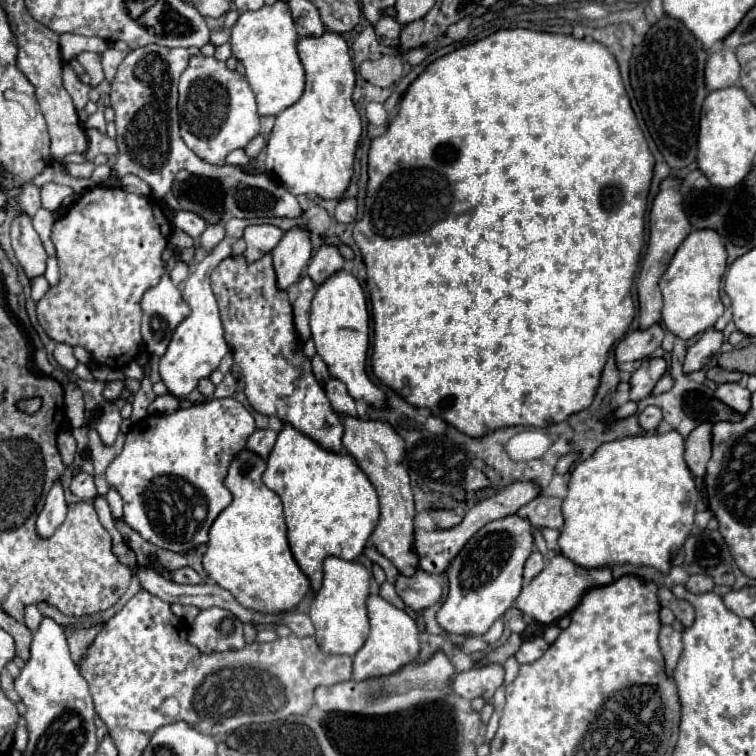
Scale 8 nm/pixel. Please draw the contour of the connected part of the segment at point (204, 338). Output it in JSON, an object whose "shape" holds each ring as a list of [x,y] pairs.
{"shape":[[[221,240],[191,272],[191,276],[185,282],[183,288],[183,300],[189,304],[191,314],[175,328],[171,342],[167,346],[167,352],[159,360],[159,374],[165,382],[169,394],[177,398],[185,398],[191,390],[197,388],[201,378],[209,378],[213,370],[219,368],[219,362],[223,356],[229,354],[229,346],[223,338],[223,326],[219,320],[219,308],[217,300],[211,292],[211,272],[213,268],[223,260],[231,256],[231,244],[227,240]]]}

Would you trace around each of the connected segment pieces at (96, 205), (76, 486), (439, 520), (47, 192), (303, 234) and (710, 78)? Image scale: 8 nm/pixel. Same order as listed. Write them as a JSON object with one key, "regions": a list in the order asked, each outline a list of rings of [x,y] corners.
{"regions":[[[[97,186],[95,190],[89,190],[85,192],[81,198],[75,200],[75,204],[63,214],[57,218],[57,222],[53,224],[53,232],[51,232],[51,240],[53,240],[53,246],[57,250],[57,260],[59,260],[59,272],[61,272],[61,278],[59,278],[59,284],[51,286],[45,296],[37,302],[37,320],[41,324],[41,328],[47,332],[47,336],[55,342],[63,342],[63,344],[69,344],[69,346],[83,346],[85,350],[89,350],[95,358],[95,362],[103,364],[103,366],[109,366],[109,368],[123,368],[125,364],[129,364],[131,360],[135,360],[143,348],[143,340],[141,340],[141,296],[145,290],[149,290],[151,286],[155,286],[163,272],[165,272],[165,264],[163,264],[163,248],[167,246],[167,240],[169,240],[169,232],[171,232],[171,224],[168,217],[165,215],[160,204],[152,196],[137,196],[133,192],[127,192],[123,188],[117,188],[117,186],[111,186],[111,188],[105,188],[105,186]]],[[[79,472],[77,476],[73,476],[71,492],[73,492],[75,496],[79,496],[81,500],[95,498],[95,496],[97,496],[97,488],[95,488],[95,480],[93,480],[93,476],[87,474],[87,472]]],[[[431,510],[431,516],[433,516],[435,524],[439,528],[445,528],[445,530],[457,526],[463,520],[463,516],[457,514],[457,512],[453,512],[453,510]]],[[[53,182],[41,186],[41,202],[51,212],[55,212],[61,206],[61,202],[71,194],[75,194],[75,190],[71,186],[59,186]]],[[[299,226],[285,232],[281,242],[273,250],[273,266],[277,272],[279,288],[287,290],[305,272],[305,266],[313,254],[311,232]]],[[[717,48],[715,52],[709,54],[707,66],[705,66],[707,90],[735,86],[739,82],[739,72],[741,72],[741,66],[739,66],[739,60],[735,58],[735,52],[727,48]]]]}

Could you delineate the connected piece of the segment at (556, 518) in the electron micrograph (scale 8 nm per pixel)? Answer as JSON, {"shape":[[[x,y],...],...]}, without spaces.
{"shape":[[[537,496],[523,510],[517,512],[519,518],[527,518],[537,528],[563,528],[561,516],[561,498],[555,496]]]}

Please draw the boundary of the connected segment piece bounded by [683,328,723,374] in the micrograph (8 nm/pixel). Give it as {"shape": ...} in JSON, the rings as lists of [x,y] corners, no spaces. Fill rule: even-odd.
{"shape":[[[709,328],[701,334],[701,338],[687,350],[685,362],[683,362],[683,370],[689,374],[693,370],[701,370],[707,366],[707,360],[711,360],[711,356],[715,356],[721,350],[723,344],[723,332]]]}

